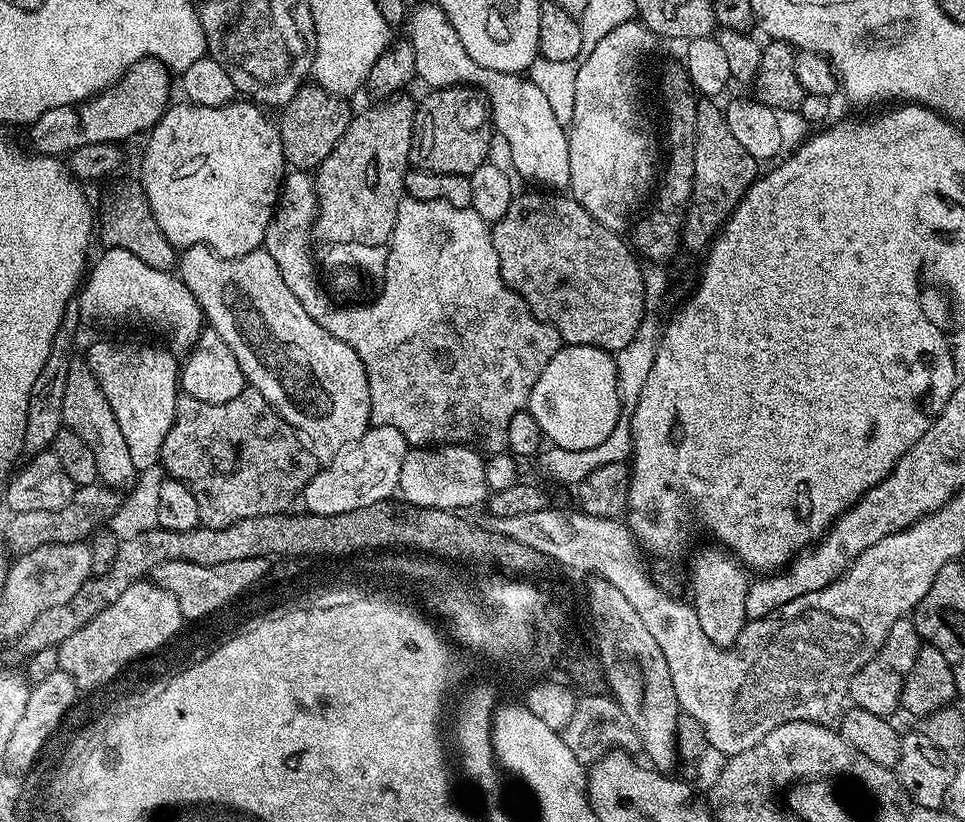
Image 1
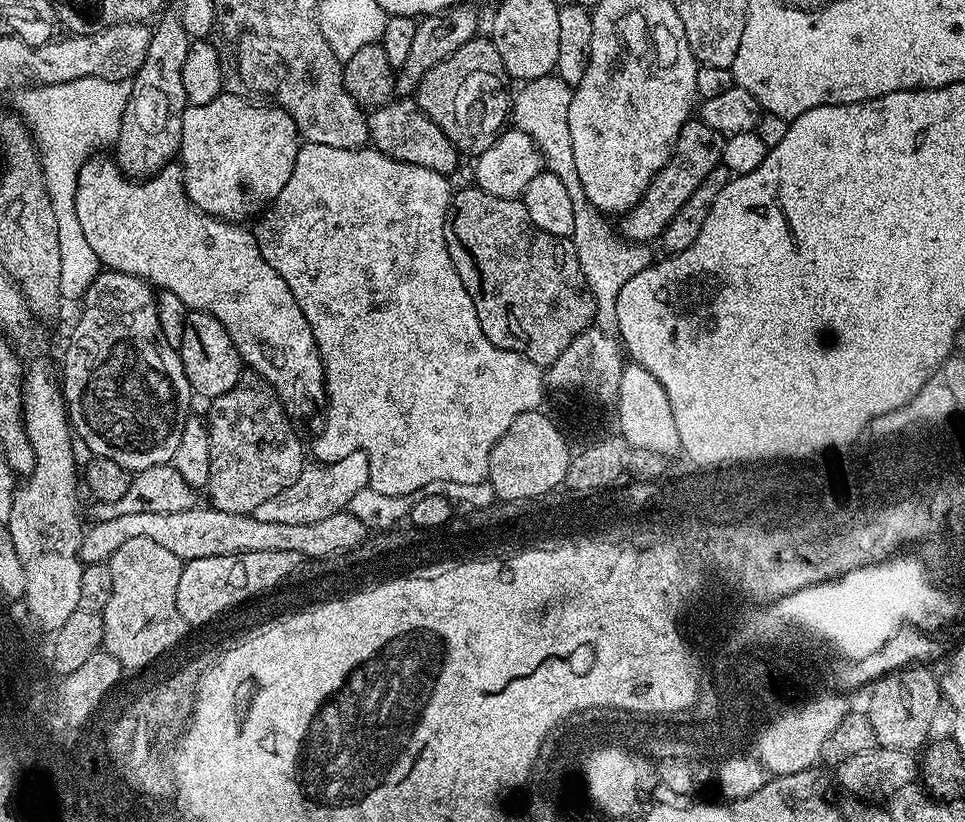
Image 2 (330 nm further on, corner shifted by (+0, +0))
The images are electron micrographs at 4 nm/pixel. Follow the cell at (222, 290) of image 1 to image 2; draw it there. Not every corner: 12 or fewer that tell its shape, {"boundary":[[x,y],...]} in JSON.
{"boundary":[[179,163],[78,172],[101,265],[230,334],[286,410],[324,363],[255,235],[188,201]]}

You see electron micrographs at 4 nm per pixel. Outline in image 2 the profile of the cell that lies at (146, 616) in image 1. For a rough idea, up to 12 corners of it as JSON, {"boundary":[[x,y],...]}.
{"boundary":[[130,538],[106,562],[104,638],[145,661],[186,635],[185,561]]}

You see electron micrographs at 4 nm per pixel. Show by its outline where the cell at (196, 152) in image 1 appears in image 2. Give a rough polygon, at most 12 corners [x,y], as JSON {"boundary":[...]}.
{"boundary":[[227,94],[182,114],[184,193],[244,222],[301,143],[278,107]]}

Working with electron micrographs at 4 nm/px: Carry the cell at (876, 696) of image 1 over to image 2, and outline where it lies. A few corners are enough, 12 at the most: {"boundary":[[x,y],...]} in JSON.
{"boundary":[[924,667],[871,683],[866,715],[879,747],[929,743],[942,684]]}

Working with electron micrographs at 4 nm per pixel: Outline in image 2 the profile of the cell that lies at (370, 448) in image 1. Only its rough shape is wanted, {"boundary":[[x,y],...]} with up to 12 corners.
{"boundary":[[368,455],[312,462],[258,522],[322,522],[368,487]]}

